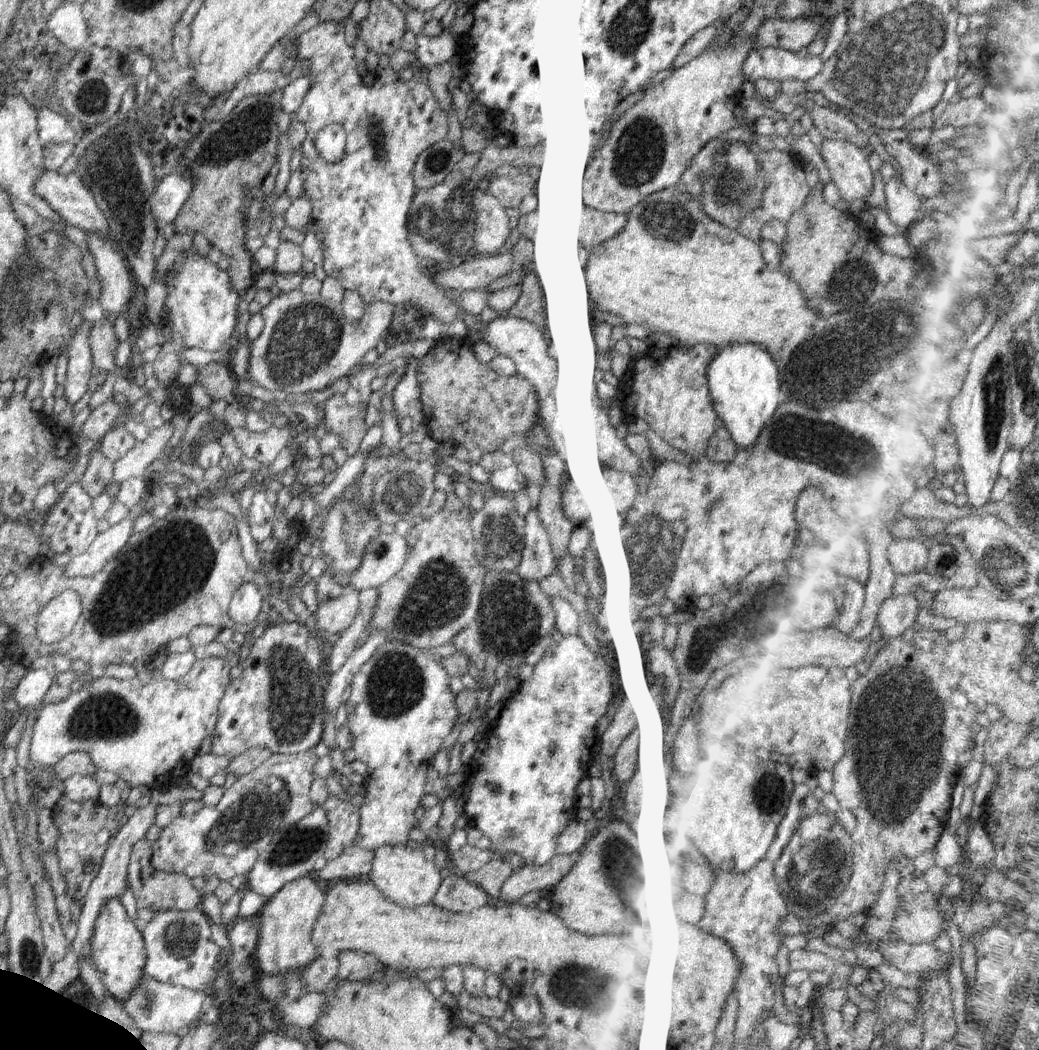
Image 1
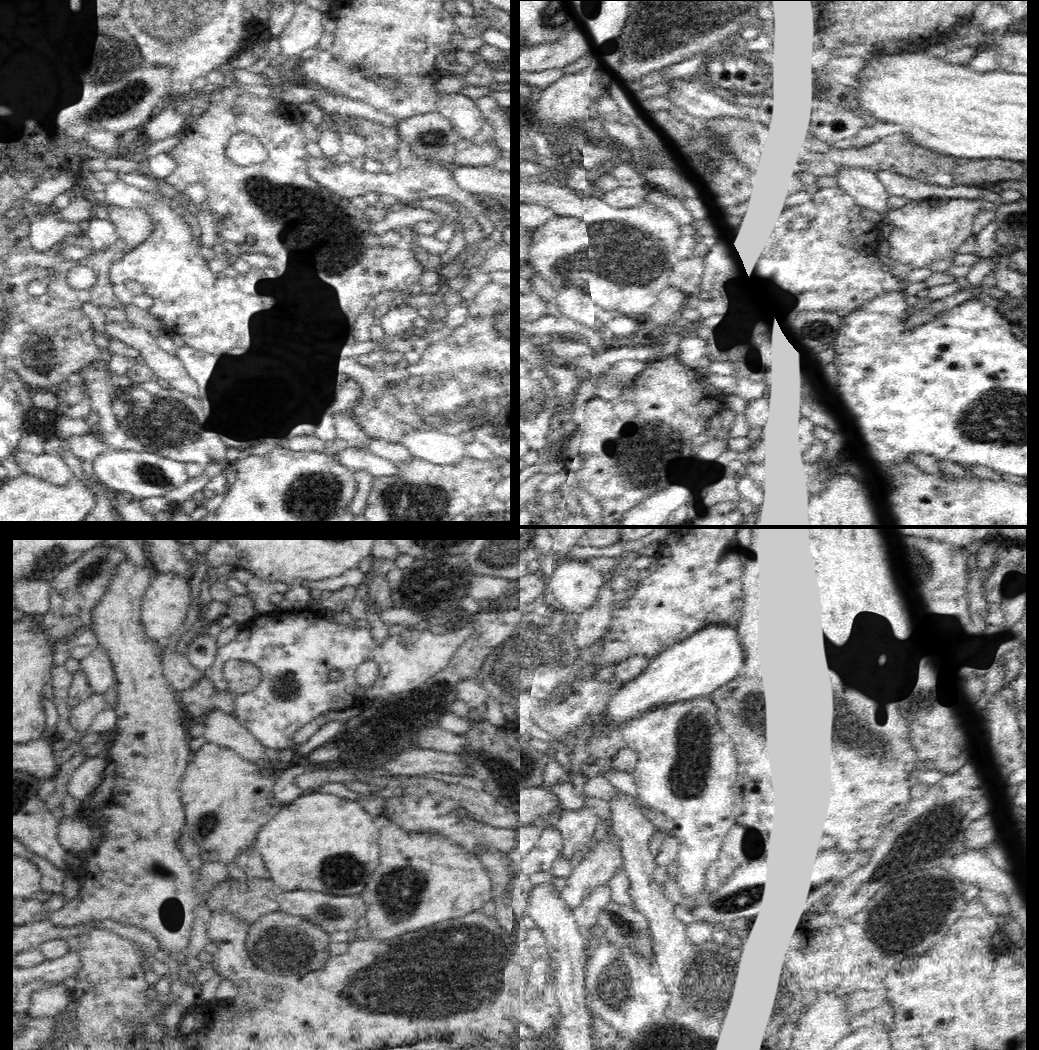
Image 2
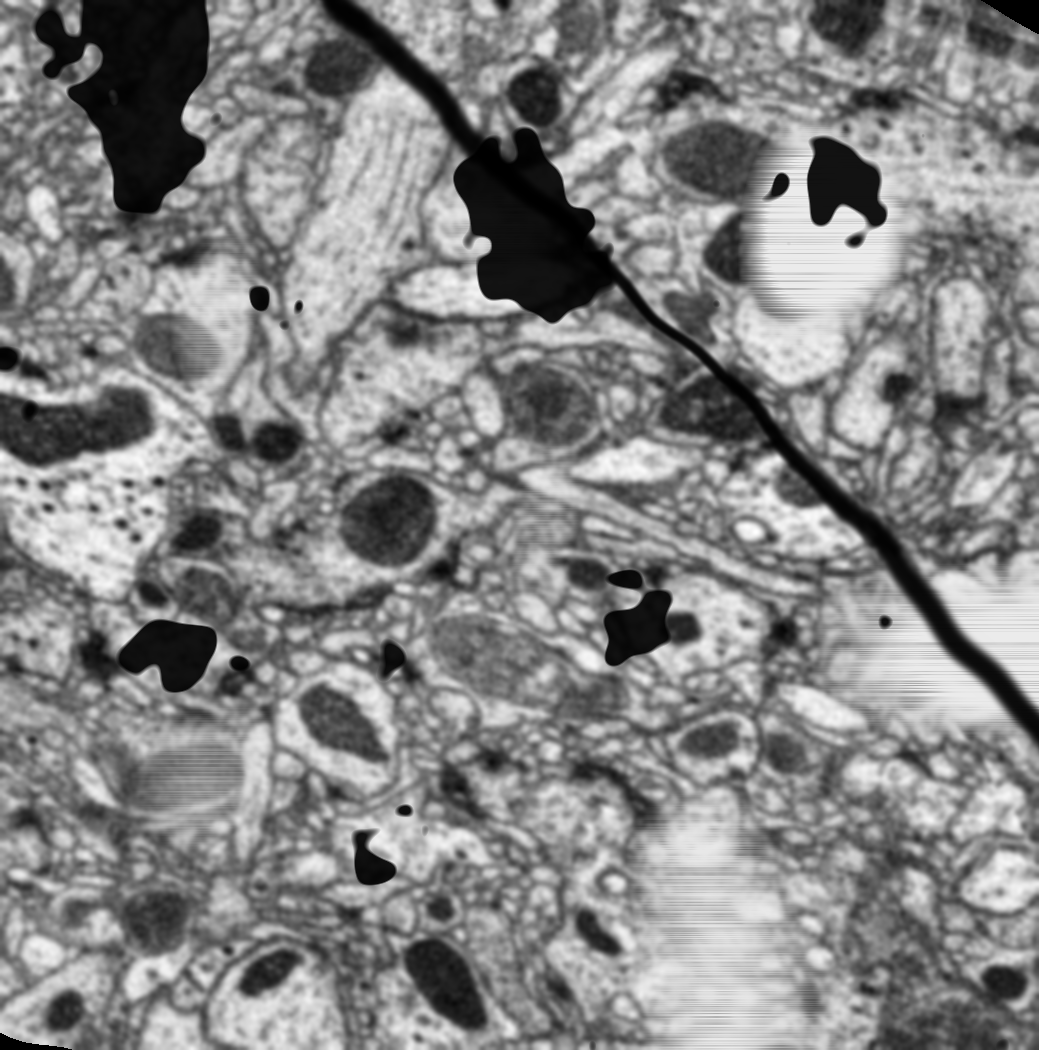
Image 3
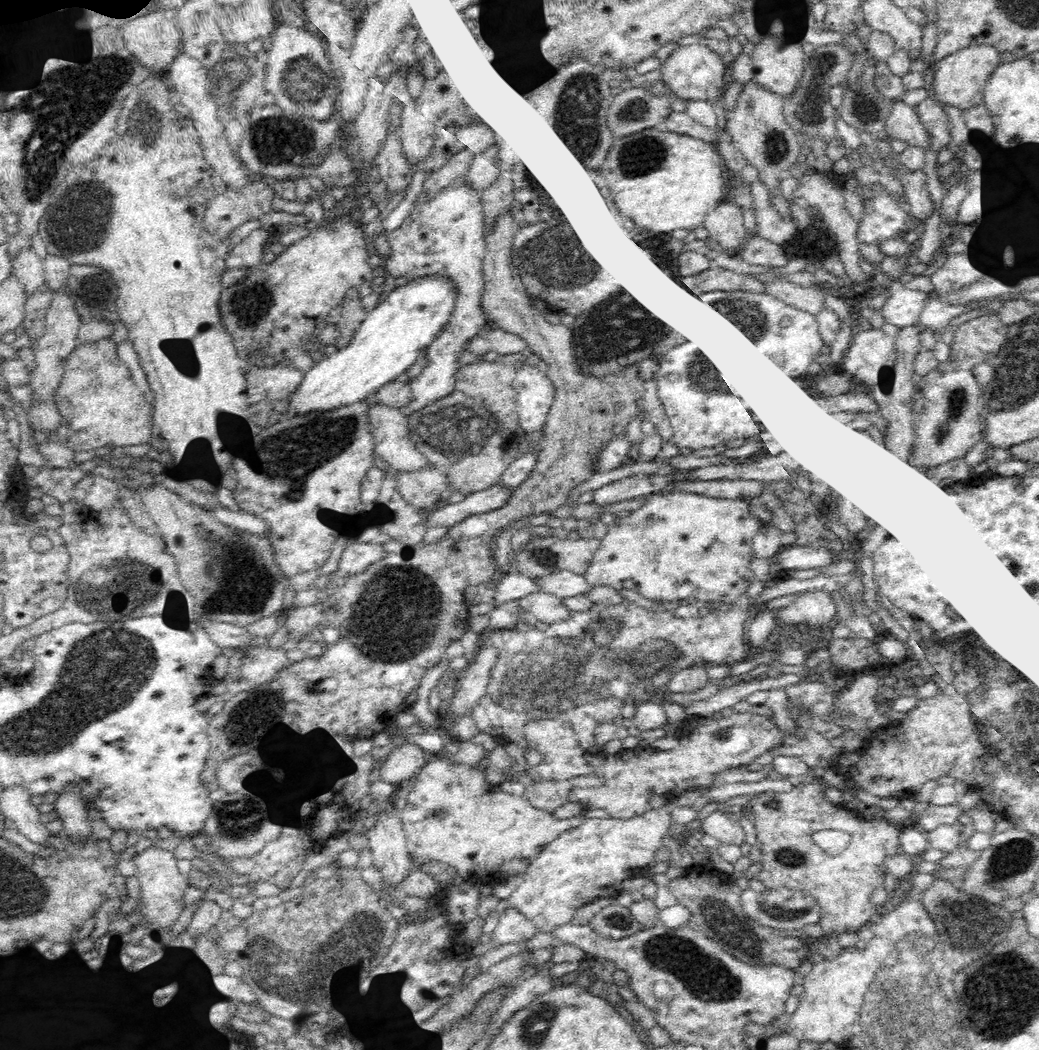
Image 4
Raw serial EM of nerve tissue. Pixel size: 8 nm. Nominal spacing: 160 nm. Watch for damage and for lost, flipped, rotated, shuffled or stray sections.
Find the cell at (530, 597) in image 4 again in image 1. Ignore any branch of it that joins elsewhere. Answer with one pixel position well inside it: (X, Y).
(386, 557)

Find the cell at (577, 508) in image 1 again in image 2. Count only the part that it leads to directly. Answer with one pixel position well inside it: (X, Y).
(579, 588)

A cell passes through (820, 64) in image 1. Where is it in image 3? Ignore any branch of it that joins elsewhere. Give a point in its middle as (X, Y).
(42, 205)

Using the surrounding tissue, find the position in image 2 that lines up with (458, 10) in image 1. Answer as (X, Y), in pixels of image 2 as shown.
(981, 287)

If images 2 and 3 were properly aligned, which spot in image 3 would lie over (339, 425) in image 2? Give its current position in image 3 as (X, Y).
(625, 688)

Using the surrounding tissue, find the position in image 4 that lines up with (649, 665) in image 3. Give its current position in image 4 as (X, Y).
(679, 603)

